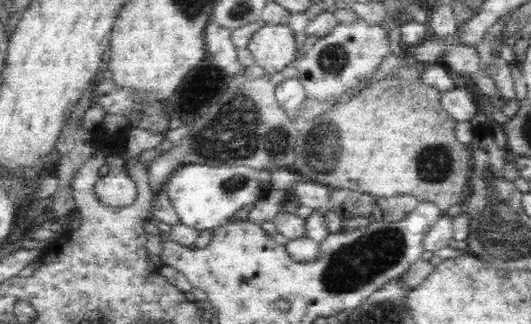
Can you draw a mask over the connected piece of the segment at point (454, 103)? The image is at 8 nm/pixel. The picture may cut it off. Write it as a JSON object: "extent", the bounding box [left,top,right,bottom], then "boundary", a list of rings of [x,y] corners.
{"extent":[435,85,476,121],"boundary":[[[456,85],[447,91],[437,90],[435,100],[454,120],[476,121],[476,104],[468,87]]]}

